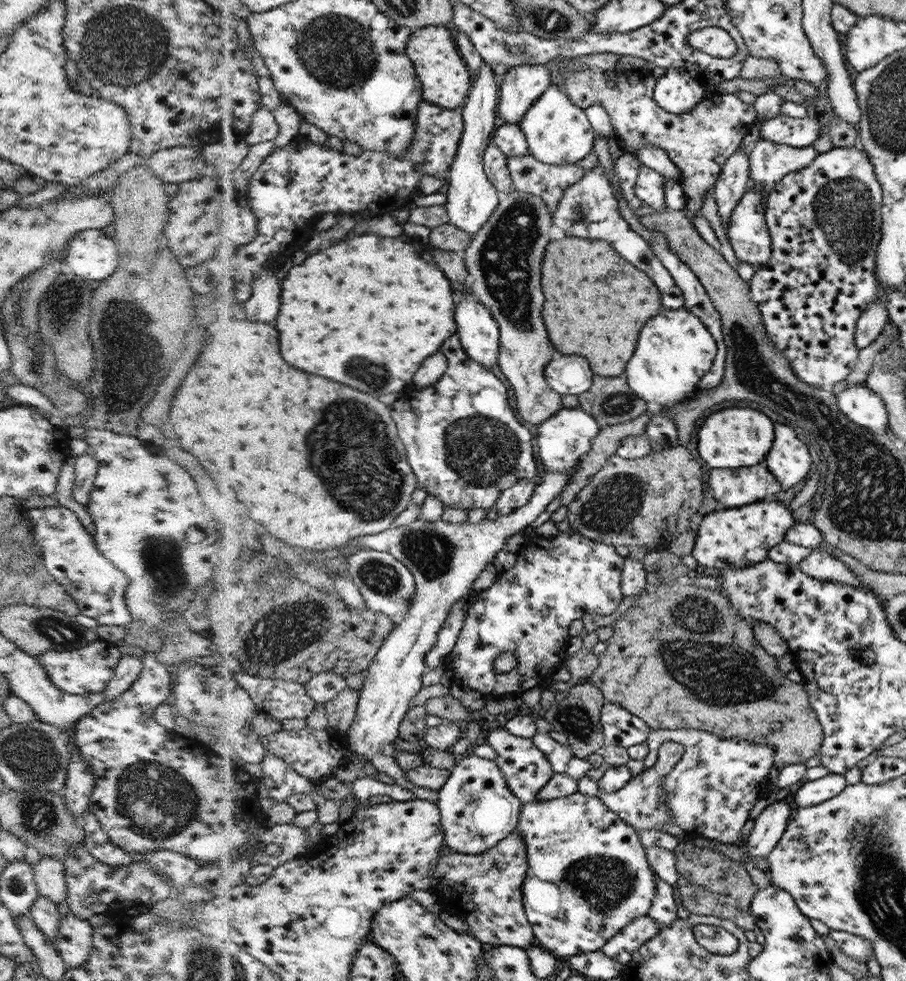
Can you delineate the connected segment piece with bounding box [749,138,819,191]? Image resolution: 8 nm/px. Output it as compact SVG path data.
M760 139L750 154L750 180L757 188L772 191L772 188L790 174L806 168L819 155L814 147L796 148Z

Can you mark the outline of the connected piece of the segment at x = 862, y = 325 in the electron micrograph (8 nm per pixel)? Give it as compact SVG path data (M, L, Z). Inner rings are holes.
M882 296L882 299L877 299L874 303L871 303L866 312L856 322L855 346L858 350L866 349L878 340L890 322L889 313L883 304L883 298L884 296Z

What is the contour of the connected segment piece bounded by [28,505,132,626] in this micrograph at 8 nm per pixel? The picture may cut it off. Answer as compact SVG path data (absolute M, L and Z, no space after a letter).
M62 505L32 508L28 514L46 570L74 598L81 615L94 618L104 626L122 626L132 621L124 596L130 580L98 550L95 537L86 531L78 516Z

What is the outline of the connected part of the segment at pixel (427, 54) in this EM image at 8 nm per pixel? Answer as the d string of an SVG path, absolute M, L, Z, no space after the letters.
M429 26L416 29L407 52L416 63L418 75L422 77L425 88L425 100L437 106L455 110L467 105L470 96L470 66L463 56L456 40L456 30L453 26Z

